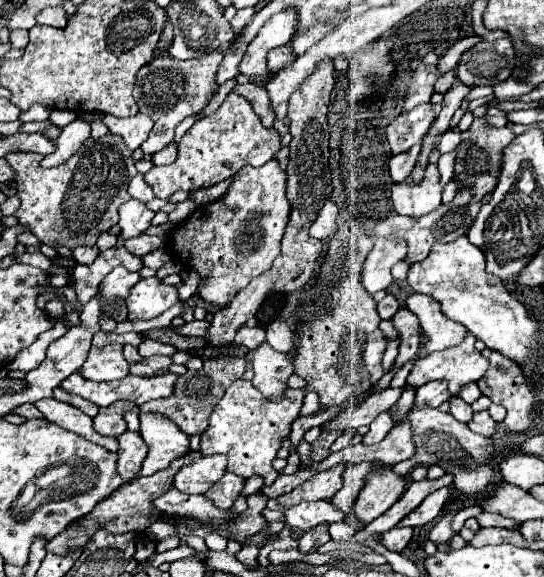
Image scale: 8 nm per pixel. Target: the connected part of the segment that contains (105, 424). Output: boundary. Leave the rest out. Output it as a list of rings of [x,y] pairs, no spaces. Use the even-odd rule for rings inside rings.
[[[121,402],[111,404],[109,408],[99,408],[99,414],[93,418],[93,428],[103,436],[119,436],[127,430],[127,424],[123,420],[123,412],[133,408],[135,404]]]

